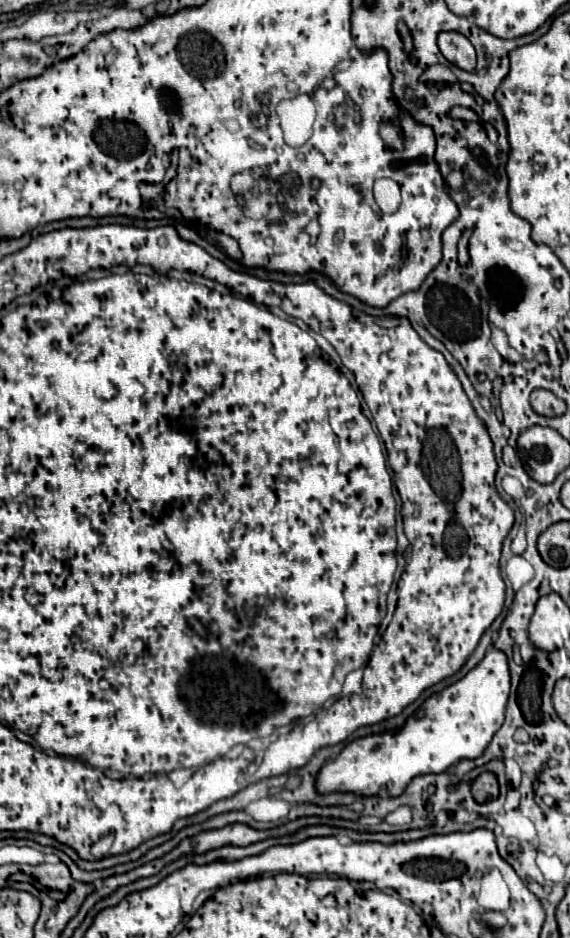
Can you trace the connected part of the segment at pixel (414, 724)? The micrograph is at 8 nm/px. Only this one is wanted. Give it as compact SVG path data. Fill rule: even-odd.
M490 649L486 657L460 681L446 687L438 695L432 695L424 703L422 719L410 717L398 731L370 735L348 743L334 761L328 761L318 771L316 791L320 791L320 795L340 791L370 797L378 795L380 787L386 787L392 797L398 797L404 793L410 779L418 775L444 773L462 759L476 759L484 753L494 733L502 727L508 695L508 659L502 651Z

